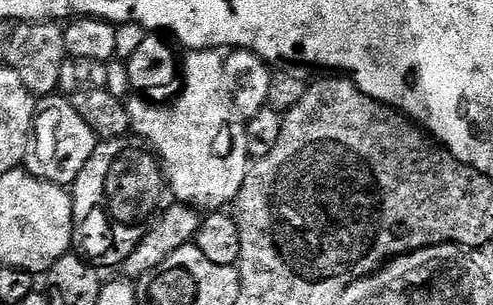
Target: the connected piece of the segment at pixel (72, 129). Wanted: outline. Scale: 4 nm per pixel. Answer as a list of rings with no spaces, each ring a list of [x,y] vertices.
[[[60,96],[39,98],[36,121],[32,124],[32,140],[26,158],[26,169],[43,181],[71,187],[76,184],[78,175],[82,167],[86,167],[90,155],[98,152],[98,138],[86,123],[86,119],[82,119],[82,115],[74,111],[71,100],[67,96]]]

